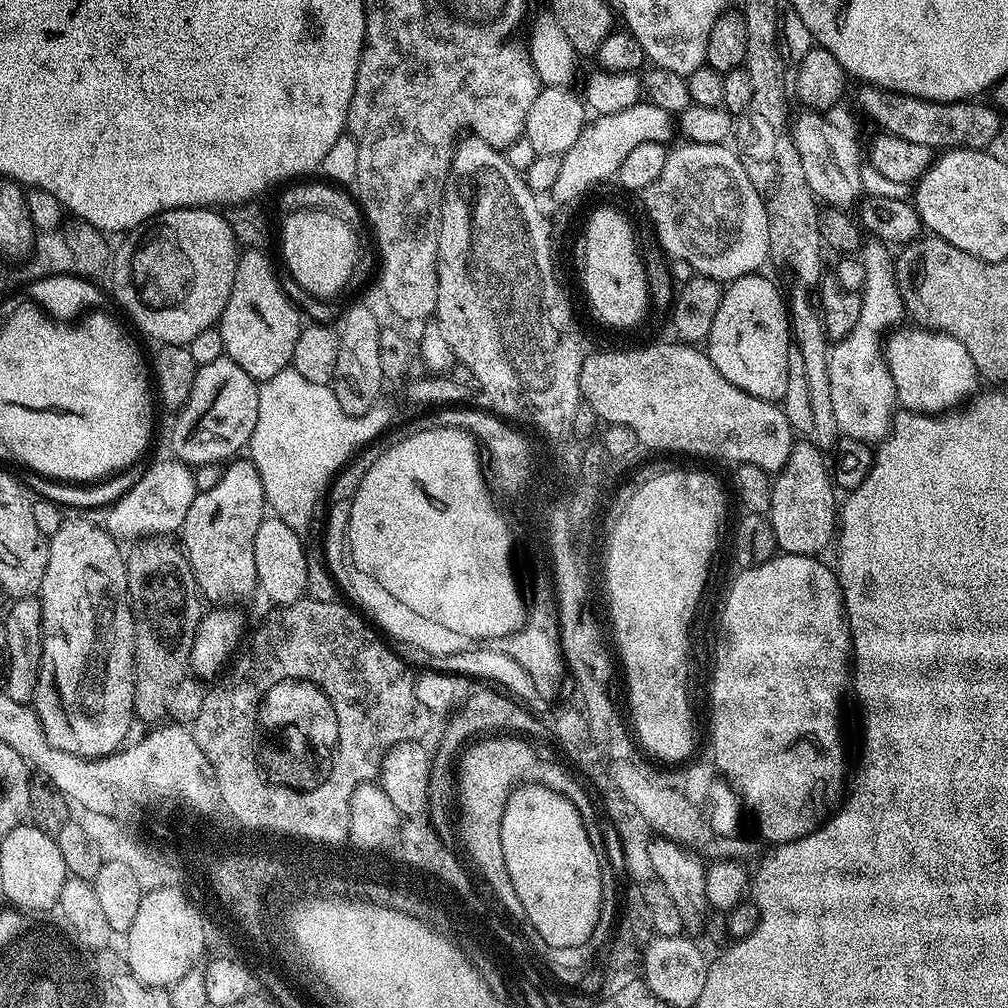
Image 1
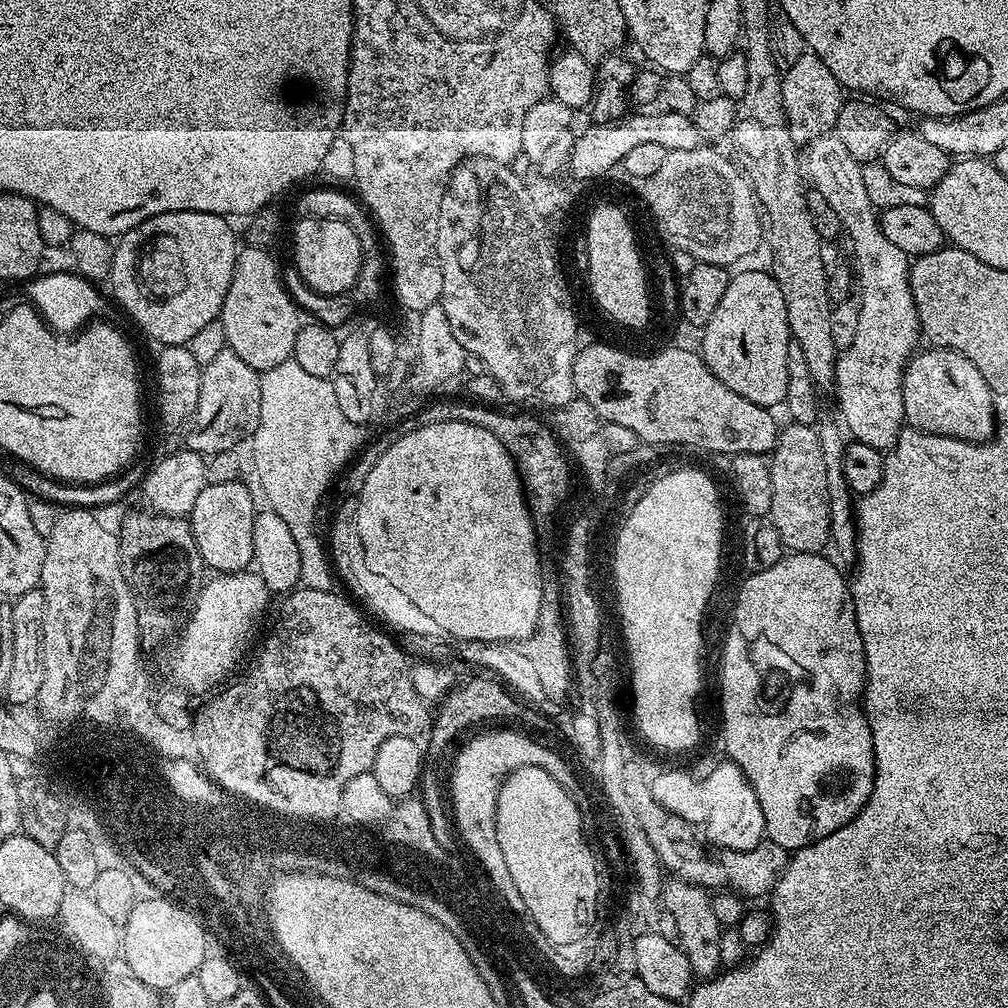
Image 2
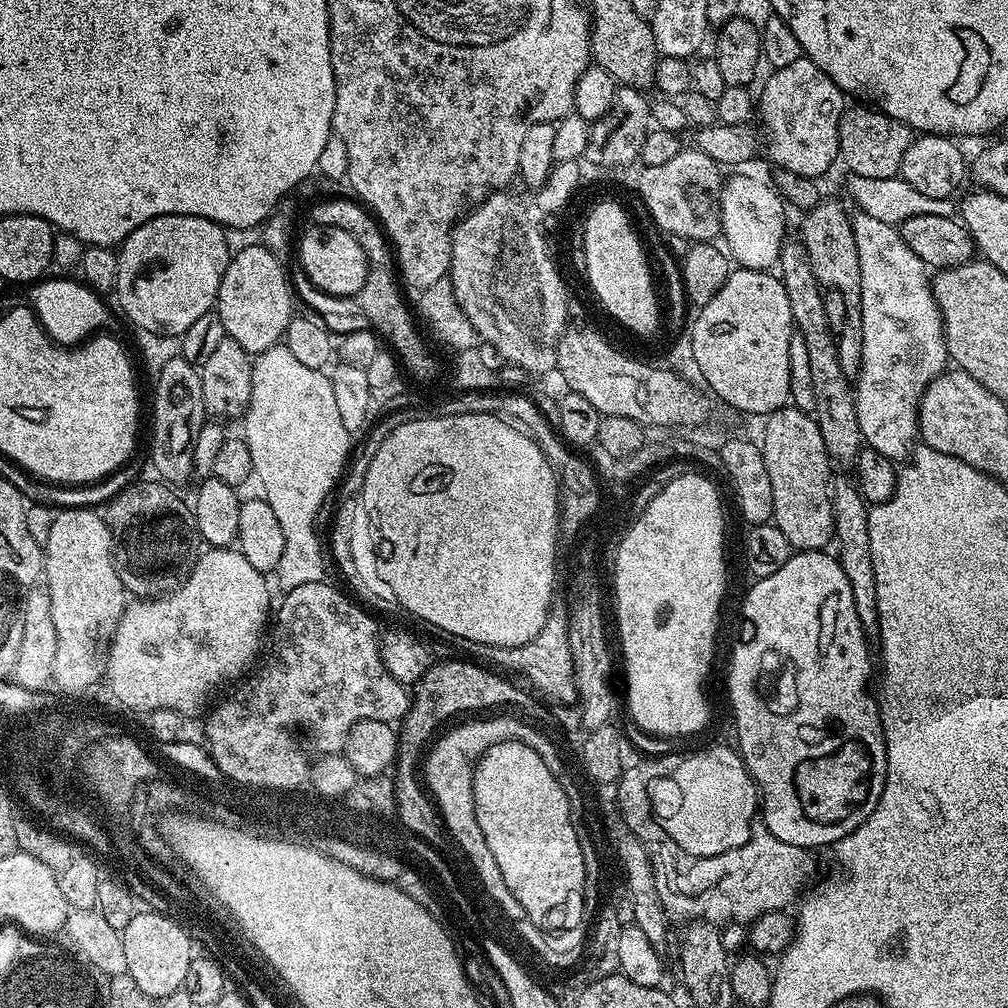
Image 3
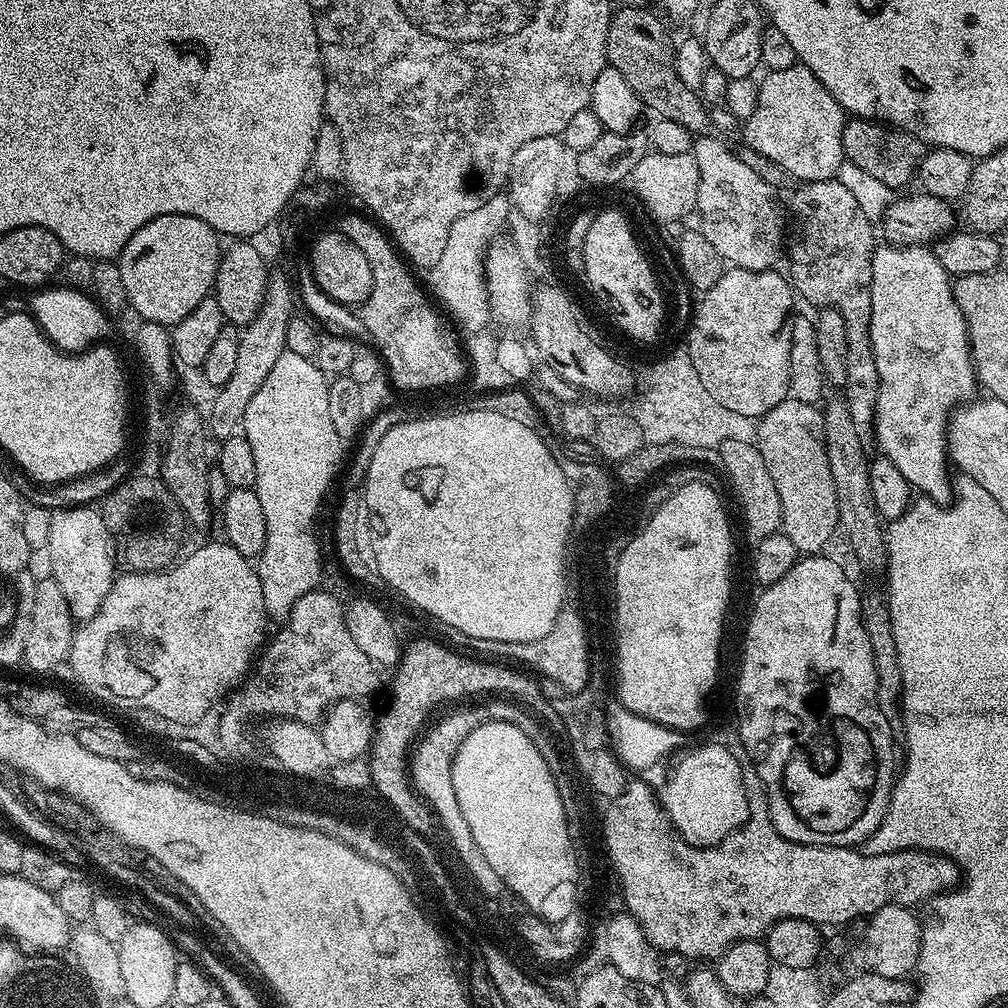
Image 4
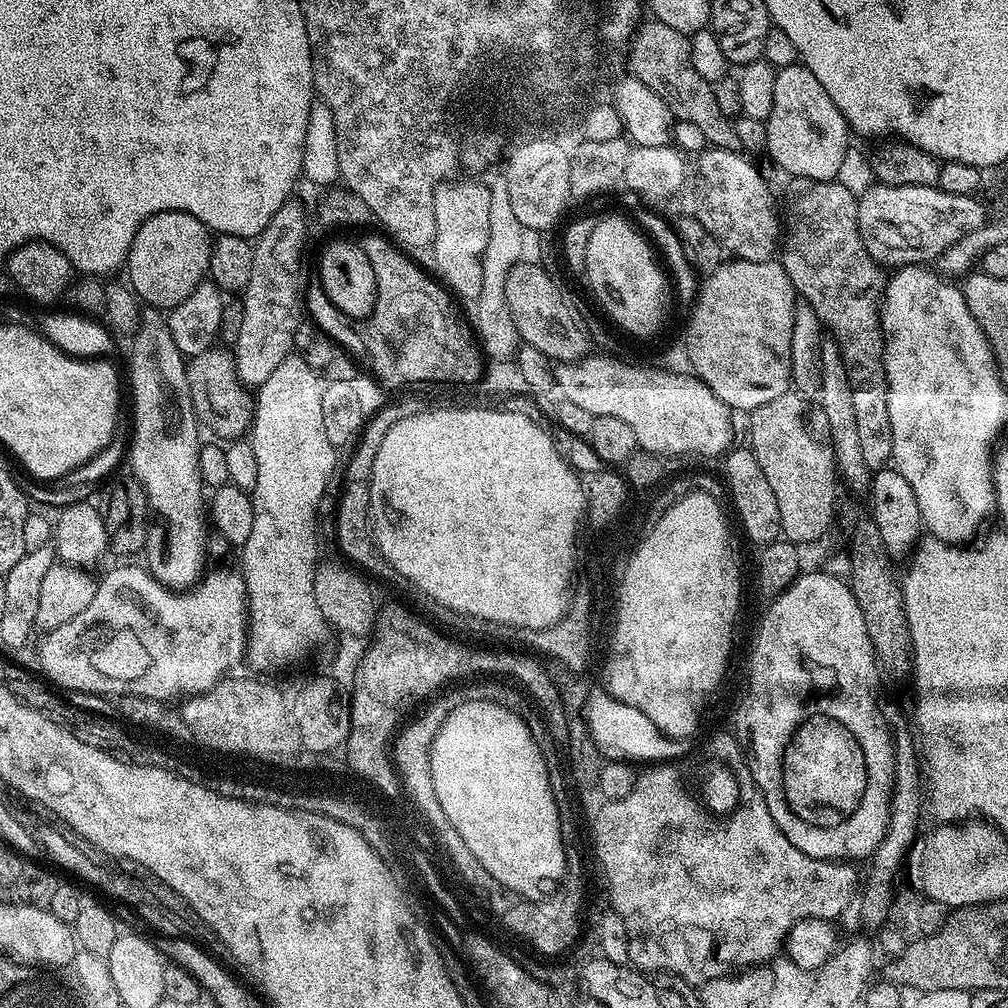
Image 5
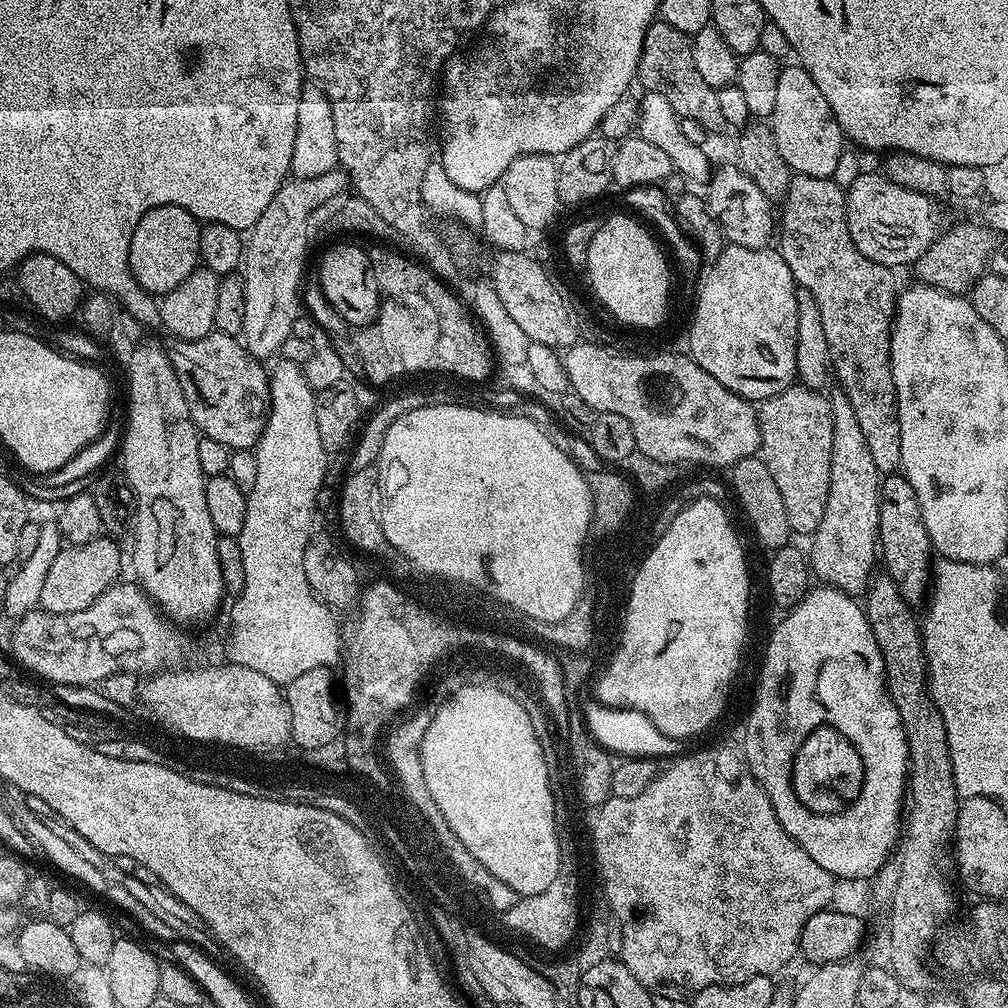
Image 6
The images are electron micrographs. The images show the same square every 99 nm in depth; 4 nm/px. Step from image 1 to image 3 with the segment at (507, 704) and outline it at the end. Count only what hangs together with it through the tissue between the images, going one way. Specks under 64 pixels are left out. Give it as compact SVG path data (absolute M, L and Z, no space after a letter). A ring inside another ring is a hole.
M456 658L456 660L444 660L441 664L440 661L433 663L426 675L414 686L408 712L398 724L394 785L396 819L400 824L407 821L410 832L416 834L418 839L423 840L427 837L440 840L441 834L445 833L440 829L439 821L435 820L435 812L419 794L421 784L415 782L418 768L422 765L422 757L425 755L430 741L437 735L436 727L443 720L448 720L451 716L458 715L459 712L468 714L476 705L495 704L504 700L516 701L516 703L524 704L525 707L535 705L531 695L524 693L518 685L511 684L506 677L500 675L504 674L493 670L486 676L486 666L483 663L476 662L476 670L474 670L474 662L471 666L466 666L466 658Z

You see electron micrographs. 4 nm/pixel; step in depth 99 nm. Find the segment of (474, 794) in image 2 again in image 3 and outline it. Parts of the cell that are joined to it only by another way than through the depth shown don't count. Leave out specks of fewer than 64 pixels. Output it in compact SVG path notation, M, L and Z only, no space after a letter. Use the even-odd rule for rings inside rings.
M483 718L465 720L467 720L465 724L450 729L444 737L441 735L427 749L426 759L422 765L427 768L428 780L431 780L428 789L435 790L436 796L440 797L440 803L444 805L444 815L448 818L448 824L451 825L447 830L451 842L460 840L461 844L464 844L464 848L467 848L468 855L472 856L472 863L479 869L480 876L483 877L483 882L488 887L488 892L504 896L507 891L506 878L502 878L502 870L498 870L498 862L494 862L494 854L490 854L490 846L486 846L486 837L482 834L482 826L478 826L478 814L472 793L474 765L483 756L485 750L491 748L493 740L513 736L513 734L528 741L528 744L532 744L533 748L541 752L541 756L544 756L548 765L556 768L556 772L560 772L560 760L556 760L556 752L552 752L552 747L549 747L545 740L540 739L540 736L532 732L531 729L524 728L524 725L515 724L515 721L485 721Z

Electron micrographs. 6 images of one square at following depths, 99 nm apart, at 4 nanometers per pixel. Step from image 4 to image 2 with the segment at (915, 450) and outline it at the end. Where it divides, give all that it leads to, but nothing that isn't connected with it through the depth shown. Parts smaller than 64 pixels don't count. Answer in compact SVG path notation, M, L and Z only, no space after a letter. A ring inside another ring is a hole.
M825 134L807 145L807 179L814 191L822 194L822 198L826 198L830 206L834 206L843 235L846 240L848 236L856 251L854 272L858 277L858 295L862 302L854 342L850 342L850 346L836 357L834 395L840 402L838 416L852 440L888 450L895 445L901 428L906 424L904 367L917 351L916 343L921 343L922 340L920 319L908 281L910 258L905 252L898 250L898 246L894 246L894 242L890 242L886 234L882 234L878 210L870 202L870 194L866 194L862 178L858 174L853 175L852 184L840 184L835 188L832 185L831 163L850 166L857 163L854 154L846 150L846 142L842 142L839 136Z

